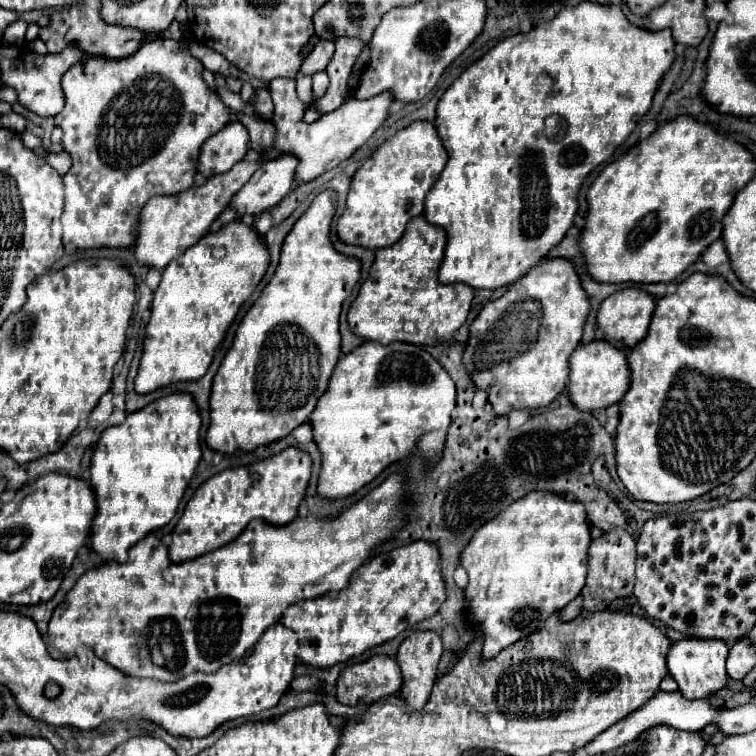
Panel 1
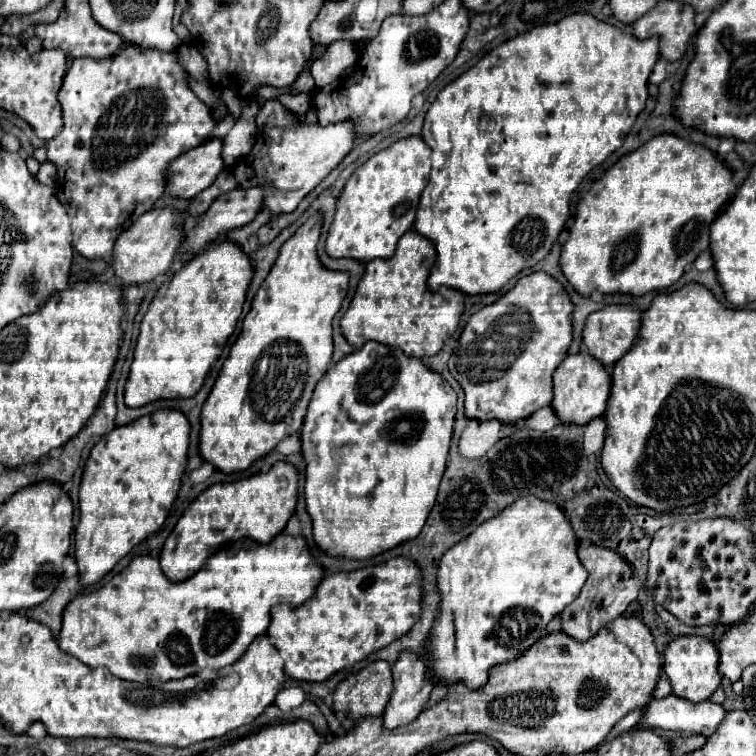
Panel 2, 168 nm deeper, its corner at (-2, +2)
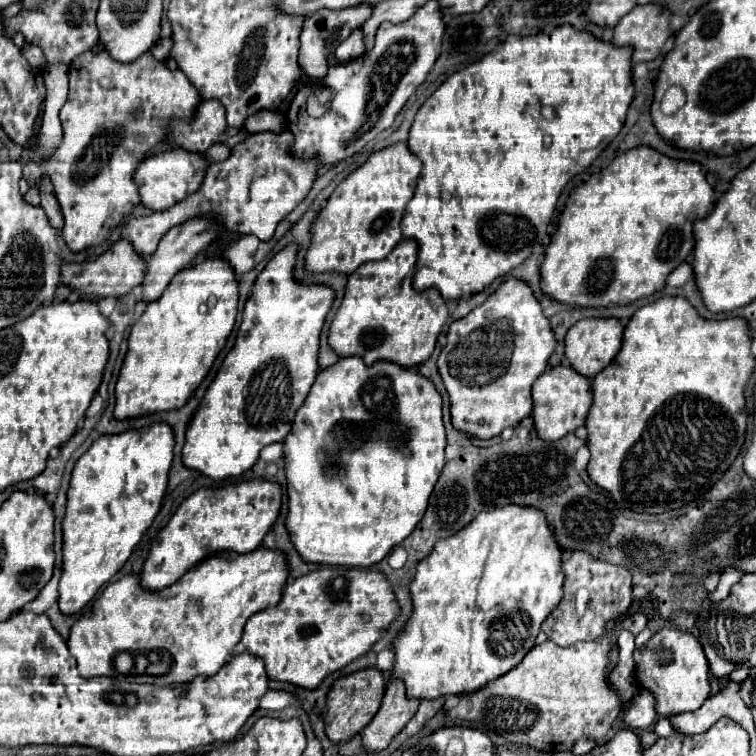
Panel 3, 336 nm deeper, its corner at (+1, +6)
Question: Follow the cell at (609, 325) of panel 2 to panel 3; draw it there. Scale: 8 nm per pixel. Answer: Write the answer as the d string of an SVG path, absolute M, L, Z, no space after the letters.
M588 317L588 319L580 319L576 325L570 327L568 335L566 335L566 353L564 357L568 359L568 363L582 375L586 377L594 377L598 375L620 351L622 345L622 333L624 333L624 325L620 319L616 317Z

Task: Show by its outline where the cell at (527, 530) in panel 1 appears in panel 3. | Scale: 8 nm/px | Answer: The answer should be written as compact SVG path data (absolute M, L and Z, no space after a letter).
M506 505L500 509L490 509L490 511L480 513L472 523L468 523L464 529L460 529L460 533L456 533L444 541L438 541L434 545L434 551L424 561L418 563L416 577L410 585L412 601L414 601L414 613L412 613L406 629L402 631L402 635L398 639L394 639L396 663L392 667L392 677L404 679L408 697L416 697L416 699L434 699L438 695L450 695L450 693L460 695L460 693L478 691L488 681L492 681L492 679L504 675L508 669L516 667L520 663L520 659L534 647L542 621L558 607L558 603L562 599L562 585L564 585L562 547L558 545L558 541L552 533L552 527L546 521L546 513L542 513L536 507L526 507L526 505Z

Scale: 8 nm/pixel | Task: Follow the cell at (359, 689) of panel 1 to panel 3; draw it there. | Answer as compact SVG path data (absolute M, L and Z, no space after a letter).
M376 667L360 669L352 675L336 679L332 689L328 691L328 703L326 703L326 715L324 715L326 735L334 743L338 743L338 741L348 741L352 735L360 733L372 721L372 717L378 713L382 695L384 695L384 687L386 687L386 677Z

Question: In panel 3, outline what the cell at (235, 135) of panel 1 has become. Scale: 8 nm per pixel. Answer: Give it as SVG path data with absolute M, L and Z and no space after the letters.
M168 149L150 153L136 173L136 185L140 189L142 203L154 211L162 211L172 207L174 203L186 199L188 195L196 193L204 181L208 169L208 159L204 153L190 153L186 149Z

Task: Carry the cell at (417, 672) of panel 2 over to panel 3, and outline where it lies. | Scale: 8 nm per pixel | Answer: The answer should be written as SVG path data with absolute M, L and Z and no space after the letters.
M392 679L386 685L382 707L376 717L362 731L362 741L368 751L382 751L392 737L414 717L418 711L418 699L410 699L402 679Z

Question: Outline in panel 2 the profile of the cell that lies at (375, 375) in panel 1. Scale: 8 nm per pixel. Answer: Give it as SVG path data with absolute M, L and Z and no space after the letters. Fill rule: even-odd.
M375 341L365 343L363 349L353 351L327 369L315 387L299 433L305 459L305 507L313 521L315 545L323 553L365 561L419 535L445 471L457 411L455 403L457 395L449 383L439 373L427 369L421 359L407 357L403 351L393 351ZM407 423L413 427L409 439L391 439L389 431L407 431ZM383 455L391 455L397 461L381 463Z

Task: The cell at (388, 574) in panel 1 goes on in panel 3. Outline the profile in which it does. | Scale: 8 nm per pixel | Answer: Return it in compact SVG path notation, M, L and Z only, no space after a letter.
M324 567L290 581L276 607L252 615L240 643L264 659L270 679L314 689L326 675L364 655L398 615L396 595L382 571Z

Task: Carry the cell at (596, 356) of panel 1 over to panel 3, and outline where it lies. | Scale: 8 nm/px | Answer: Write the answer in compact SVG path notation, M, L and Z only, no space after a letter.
M558 365L542 373L532 387L532 399L534 399L532 419L538 435L544 437L546 441L556 441L566 433L584 425L592 407L592 397L594 397L592 381L588 377L582 377L574 369L570 369L570 365Z

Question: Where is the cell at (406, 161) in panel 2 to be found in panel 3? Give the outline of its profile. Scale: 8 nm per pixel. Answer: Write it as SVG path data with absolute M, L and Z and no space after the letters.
M406 143L372 153L362 167L334 189L326 207L320 211L312 229L312 243L306 251L306 269L312 273L352 273L362 263L384 259L402 239L400 221L414 195L420 171L422 163Z

